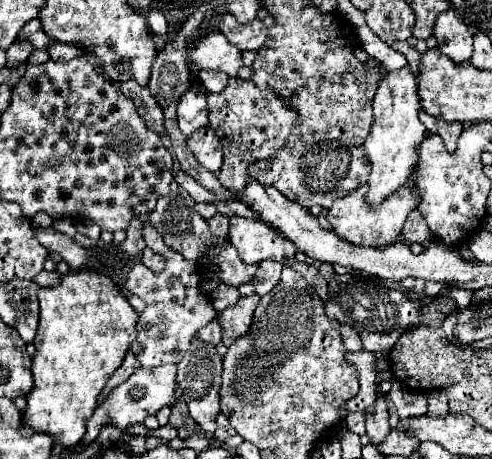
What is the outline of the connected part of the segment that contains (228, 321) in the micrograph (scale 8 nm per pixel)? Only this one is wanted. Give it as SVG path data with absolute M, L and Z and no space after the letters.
M252 293L248 297L240 297L240 301L236 305L228 307L226 311L222 311L218 315L218 321L222 327L222 343L226 347L230 347L236 337L240 337L248 331L252 313L254 313L258 301L260 301L260 295L256 295L256 293Z

